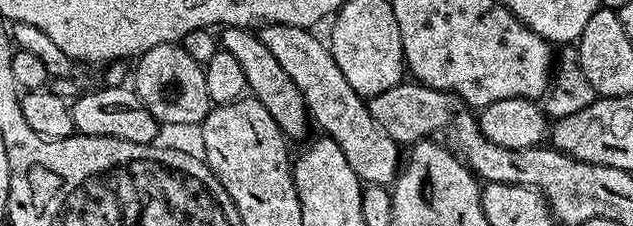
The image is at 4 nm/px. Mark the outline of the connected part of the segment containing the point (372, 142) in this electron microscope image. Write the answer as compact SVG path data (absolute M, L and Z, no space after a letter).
M279 22L265 23L257 31L257 36L264 44L264 48L268 48L268 52L272 52L272 56L276 56L276 60L280 60L280 68L284 68L284 72L288 72L288 76L292 76L292 84L296 84L296 88L300 88L306 101L306 113L310 115L313 125L319 126L322 129L319 131L325 137L333 140L340 148L340 152L344 152L344 160L348 160L348 164L352 164L352 172L356 172L358 181L372 186L389 187L398 177L400 169L399 143L392 141L376 124L376 120L372 120L367 99L354 91L352 84L348 84L348 79L344 77L344 72L340 72L340 64L336 64L329 45L323 39L321 42L314 32L305 26L293 26Z

